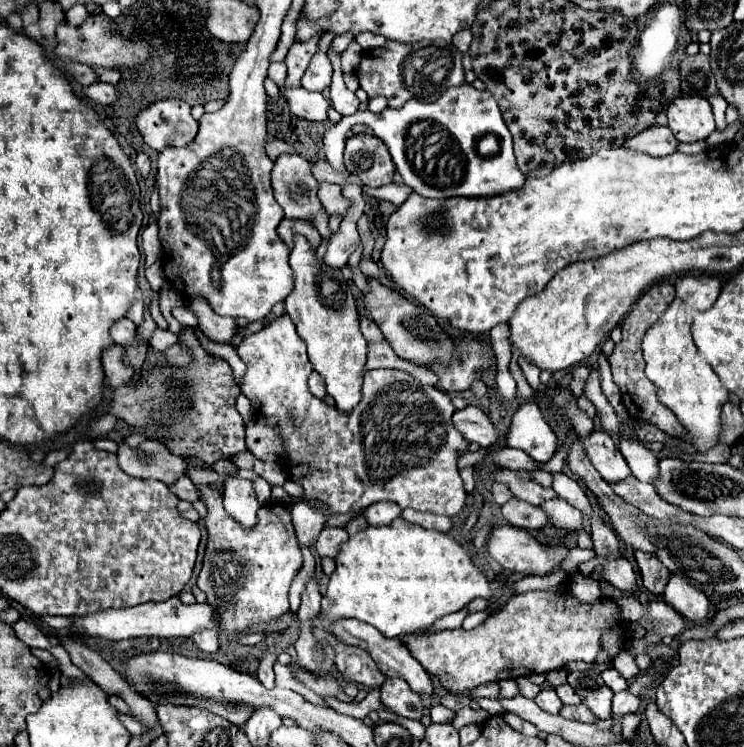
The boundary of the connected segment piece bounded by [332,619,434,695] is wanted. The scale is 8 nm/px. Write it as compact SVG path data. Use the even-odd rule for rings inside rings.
M342 619L342 621L336 621L332 631L342 637L344 643L348 645L356 645L364 651L368 651L372 655L372 659L376 661L378 669L382 673L386 673L388 677L402 677L414 693L418 695L434 695L434 683L432 683L432 677L424 671L424 667L418 663L418 659L414 659L408 651L408 647L400 641L400 639L388 639L388 637L382 637L382 633L378 633L378 629L366 625L366 623L360 623L360 621L354 621L354 619Z

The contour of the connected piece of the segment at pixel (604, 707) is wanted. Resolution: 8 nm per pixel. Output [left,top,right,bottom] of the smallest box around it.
[568,671,612,719]

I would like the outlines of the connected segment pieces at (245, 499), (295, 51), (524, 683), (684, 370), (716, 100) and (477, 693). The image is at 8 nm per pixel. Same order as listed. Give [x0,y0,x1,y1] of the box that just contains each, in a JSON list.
[[224,479,258,529],[286,35,320,85],[516,677,540,699],[642,275,728,453],[708,95,728,131],[470,683,500,699]]

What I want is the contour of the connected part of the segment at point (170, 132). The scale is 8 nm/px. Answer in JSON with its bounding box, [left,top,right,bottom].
[136,99,198,149]

